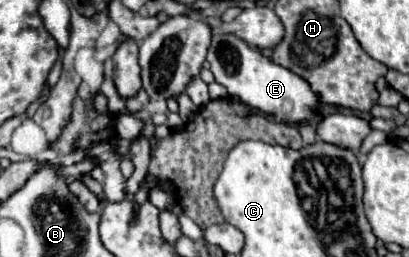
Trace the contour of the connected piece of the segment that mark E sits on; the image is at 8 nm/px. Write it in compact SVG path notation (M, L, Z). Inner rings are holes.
M212 31L212 43L206 61L210 63L210 71L214 73L216 83L224 85L230 95L240 97L246 105L258 107L260 111L274 115L278 123L294 125L304 119L308 121L320 119L318 115L314 115L318 107L318 97L312 93L310 85L302 77L294 75L292 71L266 59L260 51L256 51L236 35Z

